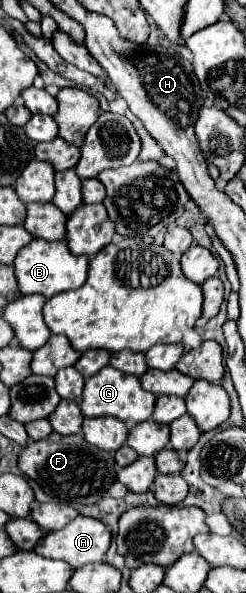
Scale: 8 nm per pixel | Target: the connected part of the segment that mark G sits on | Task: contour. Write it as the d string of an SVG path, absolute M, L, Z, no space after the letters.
M103 367L97 375L93 375L85 381L81 413L83 413L83 417L111 415L111 417L121 419L125 425L137 425L141 421L151 419L153 409L155 409L155 399L157 397L153 393L147 393L145 389L141 389L137 377L121 373L113 367Z

